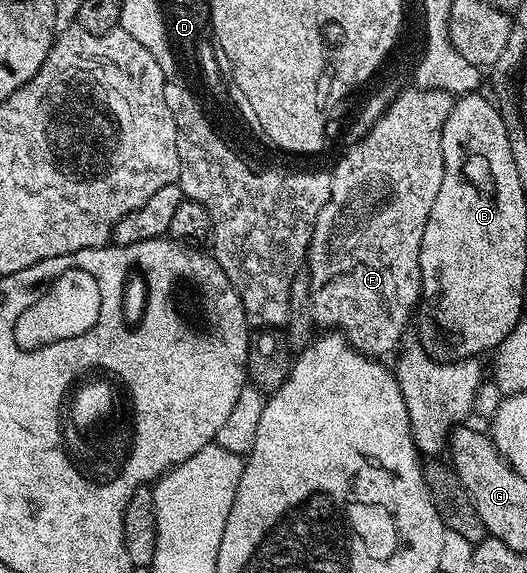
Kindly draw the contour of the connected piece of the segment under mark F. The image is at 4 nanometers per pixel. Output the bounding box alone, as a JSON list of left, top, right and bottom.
[306,87,453,358]

